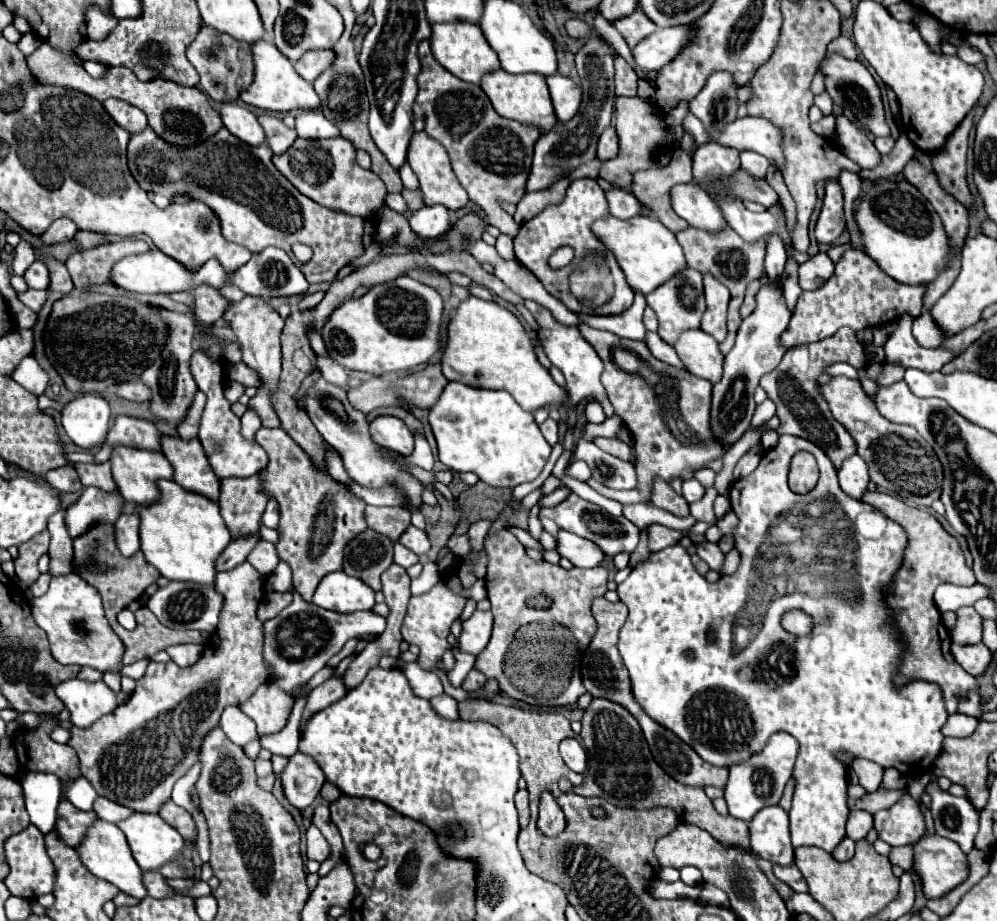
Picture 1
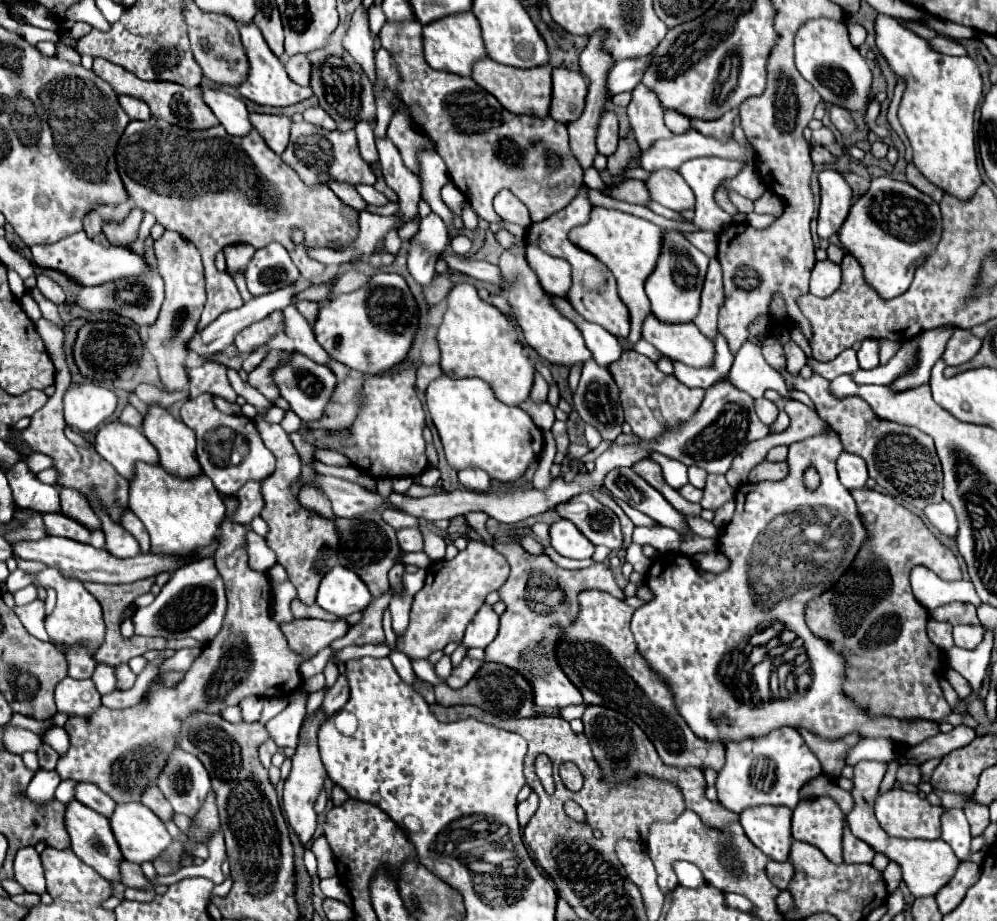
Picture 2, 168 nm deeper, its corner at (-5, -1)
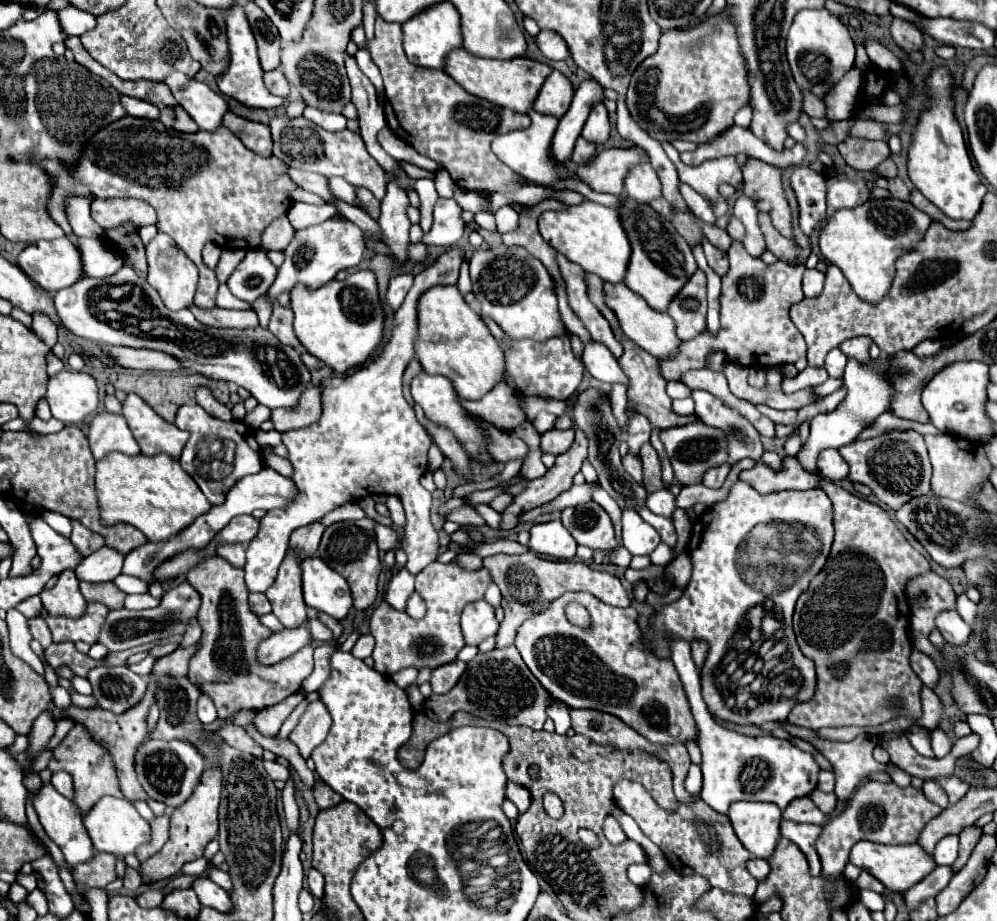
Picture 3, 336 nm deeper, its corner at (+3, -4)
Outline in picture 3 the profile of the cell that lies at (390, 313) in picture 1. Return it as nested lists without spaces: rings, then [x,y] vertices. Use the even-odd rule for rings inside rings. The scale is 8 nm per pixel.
[[[369,269],[349,275],[345,281],[333,279],[315,291],[297,285],[291,291],[291,309],[295,313],[293,327],[301,345],[319,361],[331,365],[339,375],[363,365],[383,341],[385,311],[379,299],[377,277]]]

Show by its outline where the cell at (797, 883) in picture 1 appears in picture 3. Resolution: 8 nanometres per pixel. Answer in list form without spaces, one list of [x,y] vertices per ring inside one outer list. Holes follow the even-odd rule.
[[[757,857],[747,863],[747,869],[749,869],[749,873],[751,873],[757,881],[763,881],[763,879],[769,875],[769,871],[771,871],[769,863],[767,863],[765,859],[757,859]]]

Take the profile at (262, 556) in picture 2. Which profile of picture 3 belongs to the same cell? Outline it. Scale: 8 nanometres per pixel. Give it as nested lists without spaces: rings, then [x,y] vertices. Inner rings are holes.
[[[233,543],[233,545],[219,545],[217,547],[217,555],[219,557],[223,557],[223,559],[227,559],[231,565],[235,565],[235,567],[245,567],[245,563],[247,563],[247,559],[245,559],[245,547],[243,547],[243,543]]]

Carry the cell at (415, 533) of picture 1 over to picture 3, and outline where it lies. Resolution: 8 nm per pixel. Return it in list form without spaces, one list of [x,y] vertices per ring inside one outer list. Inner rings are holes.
[[[379,525],[375,529],[377,529],[375,533],[377,533],[379,549],[383,549],[383,551],[395,551],[395,549],[401,547],[401,541],[399,541],[397,531],[393,531],[391,527],[383,527],[383,525]]]

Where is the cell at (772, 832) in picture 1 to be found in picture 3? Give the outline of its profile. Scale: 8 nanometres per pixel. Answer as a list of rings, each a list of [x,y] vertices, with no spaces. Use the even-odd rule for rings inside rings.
[[[733,803],[727,813],[735,835],[743,847],[759,857],[769,859],[781,839],[781,811],[771,803]]]

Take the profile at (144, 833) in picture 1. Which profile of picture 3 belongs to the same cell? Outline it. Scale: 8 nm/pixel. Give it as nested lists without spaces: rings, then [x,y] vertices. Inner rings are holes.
[[[103,797],[99,803],[85,815],[85,829],[101,853],[109,853],[115,857],[127,857],[135,853],[137,847],[145,845],[151,841],[151,827],[149,823],[137,813],[131,801],[127,799],[117,799],[117,797]]]

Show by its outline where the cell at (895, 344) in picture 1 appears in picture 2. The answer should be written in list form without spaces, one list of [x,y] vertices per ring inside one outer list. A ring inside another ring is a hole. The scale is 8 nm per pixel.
[[[955,330],[947,342],[943,358],[949,366],[959,366],[963,362],[969,362],[979,352],[979,348],[981,340],[977,336],[973,336],[969,330]]]

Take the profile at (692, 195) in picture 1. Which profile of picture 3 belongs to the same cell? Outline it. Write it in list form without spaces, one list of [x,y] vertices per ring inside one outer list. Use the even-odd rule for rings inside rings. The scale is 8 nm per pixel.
[[[641,163],[633,167],[633,171],[625,179],[625,193],[631,195],[633,201],[647,205],[661,197],[661,181],[651,163]]]

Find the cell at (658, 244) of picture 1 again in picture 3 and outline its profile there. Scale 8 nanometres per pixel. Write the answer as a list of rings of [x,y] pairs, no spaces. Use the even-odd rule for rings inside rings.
[[[583,201],[581,205],[573,205],[567,211],[545,211],[539,217],[539,233],[569,261],[581,265],[589,273],[599,275],[603,281],[621,283],[625,279],[631,259],[631,243],[623,231],[617,209]]]

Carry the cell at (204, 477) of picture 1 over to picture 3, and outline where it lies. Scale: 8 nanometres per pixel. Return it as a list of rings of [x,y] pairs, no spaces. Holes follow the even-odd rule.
[[[127,395],[123,417],[127,419],[143,455],[167,453],[171,459],[181,457],[181,451],[189,441],[189,433],[181,431],[175,423],[161,419],[139,395]]]

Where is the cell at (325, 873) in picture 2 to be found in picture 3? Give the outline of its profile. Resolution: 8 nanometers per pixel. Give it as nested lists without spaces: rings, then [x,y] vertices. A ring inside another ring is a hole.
[[[311,869],[309,873],[307,873],[307,883],[309,883],[309,889],[311,889],[311,893],[315,895],[315,897],[323,897],[323,885],[325,885],[325,879],[323,879],[323,875],[317,871],[317,869]]]

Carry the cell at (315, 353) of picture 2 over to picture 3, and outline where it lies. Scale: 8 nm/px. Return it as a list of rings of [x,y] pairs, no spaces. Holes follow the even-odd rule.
[[[279,303],[273,307],[273,315],[269,321],[269,331],[283,343],[289,347],[301,347],[295,331],[293,331],[293,311],[287,307],[281,307]]]

